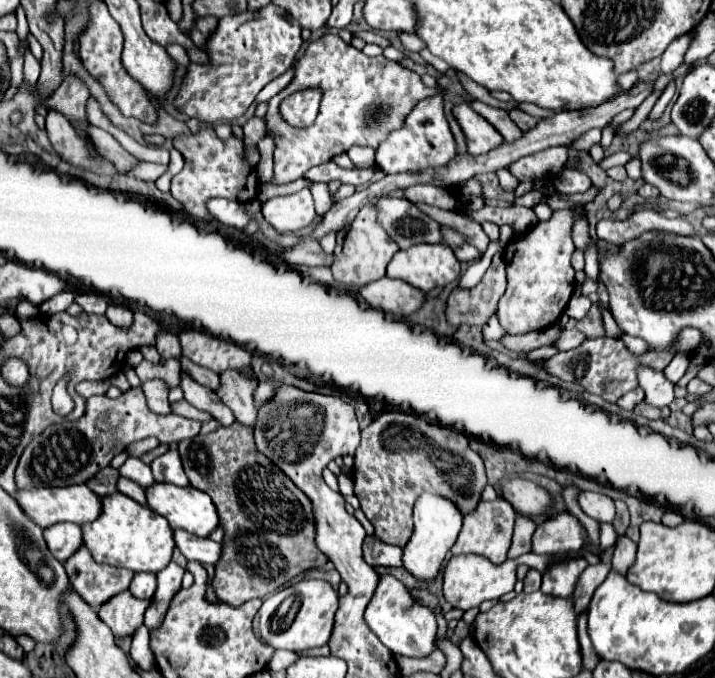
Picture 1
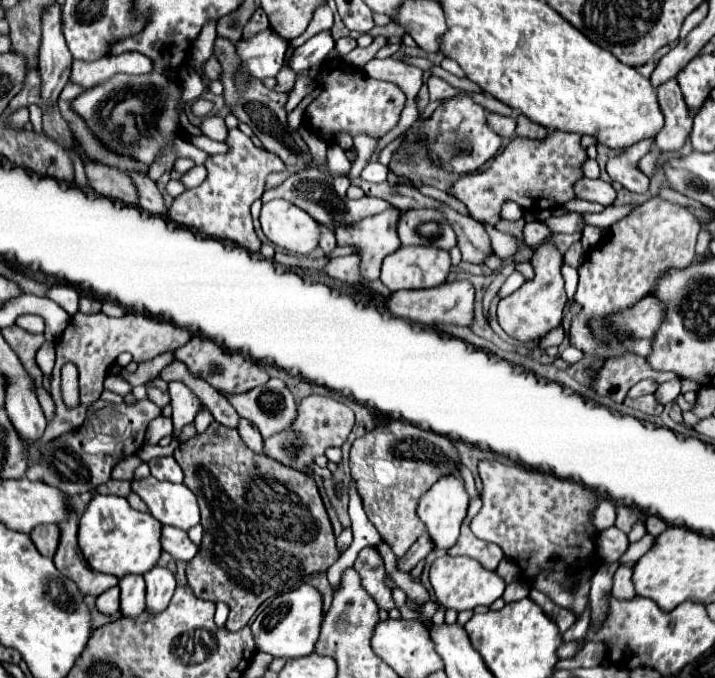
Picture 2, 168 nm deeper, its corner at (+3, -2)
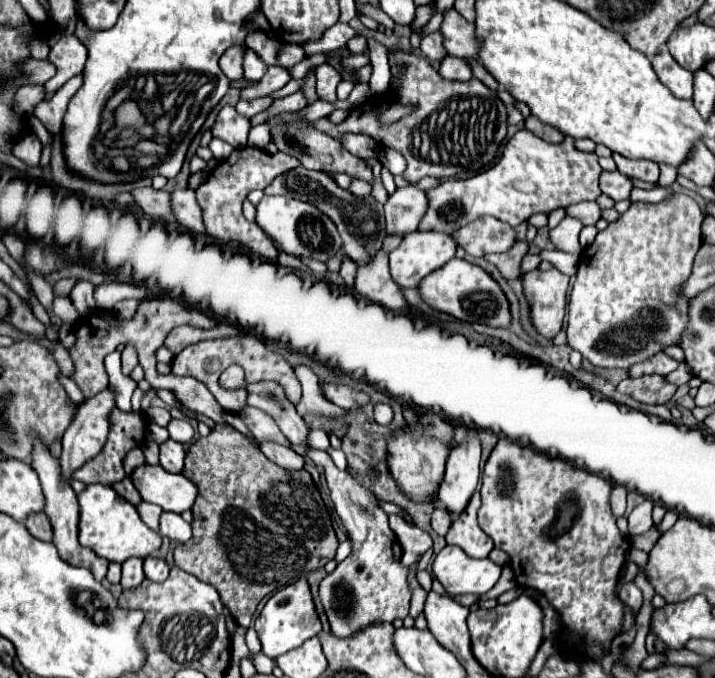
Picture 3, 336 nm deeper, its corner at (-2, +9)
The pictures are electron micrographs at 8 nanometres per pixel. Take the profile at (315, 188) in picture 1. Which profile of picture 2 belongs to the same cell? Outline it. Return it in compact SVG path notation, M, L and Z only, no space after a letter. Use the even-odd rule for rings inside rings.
M322 225L320 229L322 229L322 235L320 235L320 247L322 247L324 255L330 257L330 251L336 247L336 237L334 237L334 233L332 233L328 227Z

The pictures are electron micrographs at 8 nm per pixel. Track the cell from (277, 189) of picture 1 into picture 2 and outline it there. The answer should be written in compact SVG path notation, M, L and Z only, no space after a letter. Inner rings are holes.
M310 169L310 171L298 171L294 175L290 175L280 187L268 189L262 195L262 203L268 203L272 199L286 199L290 203L294 203L296 207L300 207L302 211L306 211L308 215L312 215L312 219L316 219L320 225L328 227L328 229L336 229L336 227L352 227L352 223L358 223L360 219L366 219L368 215L376 215L382 213L384 209L390 207L390 203L378 199L378 197L362 197L358 201L352 201L346 197L346 189L348 189L350 181L340 177L332 177L326 171L318 171L318 169Z

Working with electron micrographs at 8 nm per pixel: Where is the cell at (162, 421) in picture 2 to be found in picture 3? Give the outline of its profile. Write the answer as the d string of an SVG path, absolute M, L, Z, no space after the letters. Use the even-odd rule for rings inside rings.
M171 420L167 424L167 430L169 430L173 440L183 442L183 444L191 442L191 438L193 438L193 428L191 428L191 424L187 420Z

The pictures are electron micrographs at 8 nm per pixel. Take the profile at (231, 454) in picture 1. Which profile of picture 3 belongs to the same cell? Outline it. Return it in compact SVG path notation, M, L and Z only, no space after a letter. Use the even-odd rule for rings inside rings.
M215 424L207 438L193 442L185 456L183 476L199 488L193 506L197 524L193 524L193 538L175 548L175 564L205 584L215 586L239 626L249 628L257 604L267 594L295 582L305 572L323 568L335 558L339 542L315 482L297 480L297 470L287 470L267 460L259 446L233 426Z

